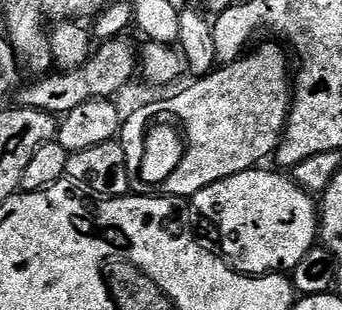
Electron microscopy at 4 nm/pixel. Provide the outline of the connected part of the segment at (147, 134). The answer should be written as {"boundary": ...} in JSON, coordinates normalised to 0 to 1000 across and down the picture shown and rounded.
{"boundary":[[[766,132],[681,200],[579,248],[567,277],[523,294],[509,316],[412,342],[380,381],[374,371],[354,410],[348,455],[360,490],[371,490],[380,603],[427,632],[553,645],[605,606],[605,594],[629,594],[664,568],[760,539],[772,510],[795,513],[810,494],[810,468],[822,461],[822,435],[833,429],[851,339],[848,177],[839,161],[833,177],[830,158],[836,152],[819,132]]]}

